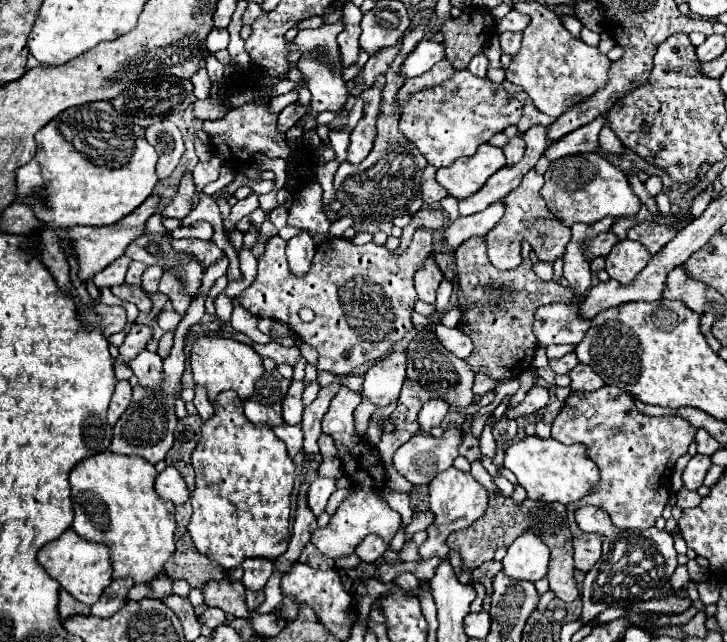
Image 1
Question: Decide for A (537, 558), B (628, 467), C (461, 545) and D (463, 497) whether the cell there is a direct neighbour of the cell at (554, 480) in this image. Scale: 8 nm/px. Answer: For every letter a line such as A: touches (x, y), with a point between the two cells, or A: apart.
A: apart
B: touches (588, 458)
C: touches (545, 501)
D: apart

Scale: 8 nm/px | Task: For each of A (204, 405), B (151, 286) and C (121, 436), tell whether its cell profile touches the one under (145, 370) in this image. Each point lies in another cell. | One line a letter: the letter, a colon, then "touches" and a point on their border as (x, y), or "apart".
A: apart
B: apart
C: touches (160, 381)

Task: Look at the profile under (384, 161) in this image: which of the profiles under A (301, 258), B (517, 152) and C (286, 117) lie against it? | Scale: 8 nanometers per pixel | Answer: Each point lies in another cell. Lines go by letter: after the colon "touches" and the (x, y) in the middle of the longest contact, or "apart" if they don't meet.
A: apart
B: apart
C: apart

